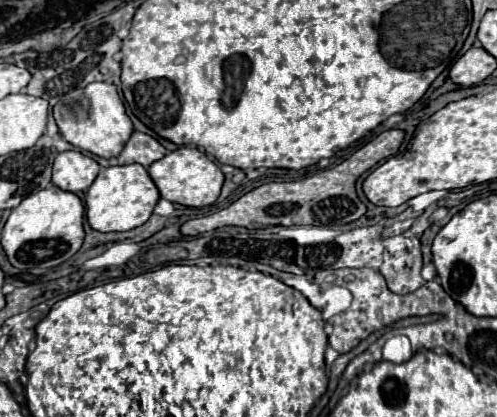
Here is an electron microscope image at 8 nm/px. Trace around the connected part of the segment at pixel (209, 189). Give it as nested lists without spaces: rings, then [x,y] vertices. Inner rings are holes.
[[[179,147],[173,153],[165,155],[163,159],[155,161],[149,167],[149,175],[151,175],[153,183],[157,185],[163,199],[185,205],[185,207],[195,207],[195,209],[213,205],[223,187],[223,173],[221,173],[219,165],[213,163],[203,151],[199,151],[195,147]]]

